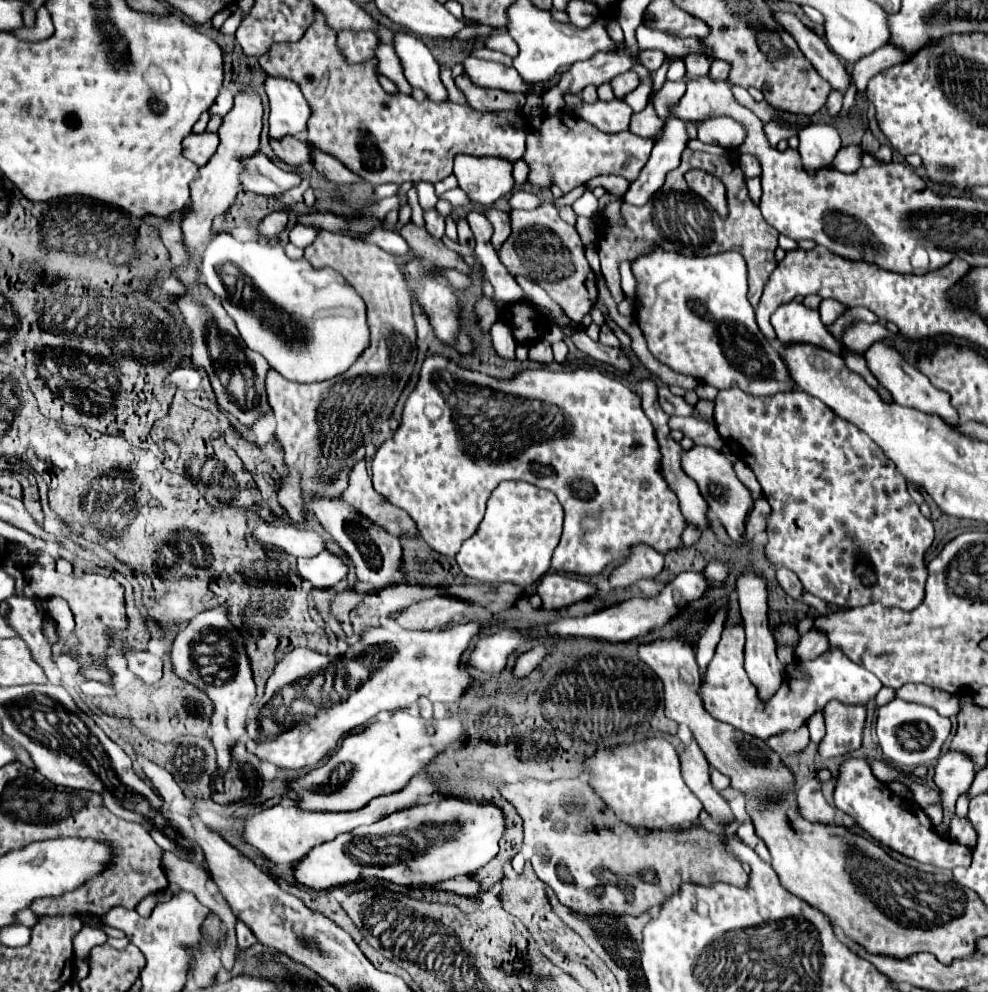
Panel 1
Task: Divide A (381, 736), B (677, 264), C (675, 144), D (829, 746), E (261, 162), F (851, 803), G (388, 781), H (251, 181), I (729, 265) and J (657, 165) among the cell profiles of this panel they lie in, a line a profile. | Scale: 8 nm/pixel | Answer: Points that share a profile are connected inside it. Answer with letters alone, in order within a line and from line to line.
A G
B I
C J
D
E H
F

